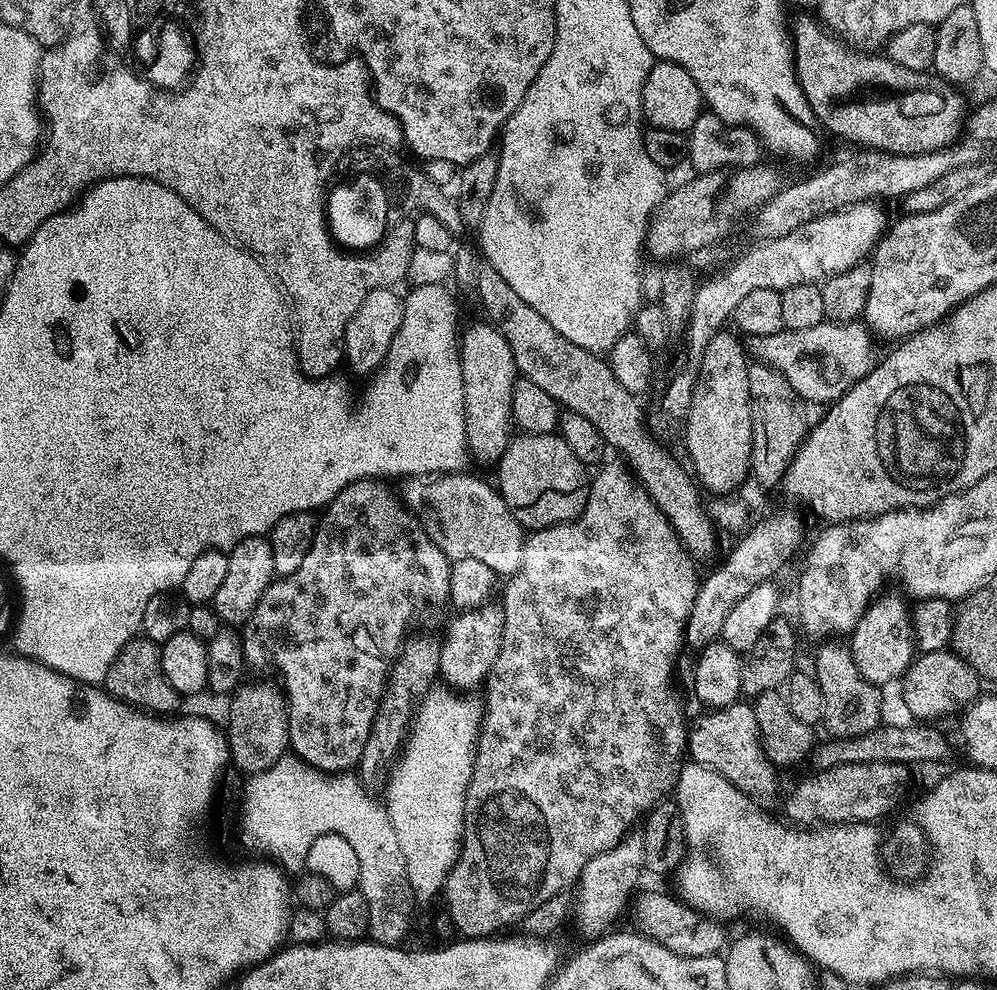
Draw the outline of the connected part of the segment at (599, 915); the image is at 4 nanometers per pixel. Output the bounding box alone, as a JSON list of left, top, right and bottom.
[574,834,644,938]

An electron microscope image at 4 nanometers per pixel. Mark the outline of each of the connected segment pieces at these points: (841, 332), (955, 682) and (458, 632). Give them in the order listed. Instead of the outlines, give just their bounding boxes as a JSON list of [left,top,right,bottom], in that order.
[[746,322,874,405],[901,649,981,722],[439,602,504,690]]

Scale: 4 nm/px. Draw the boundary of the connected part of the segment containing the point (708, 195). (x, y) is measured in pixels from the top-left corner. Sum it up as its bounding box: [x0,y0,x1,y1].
[644,164,778,262]

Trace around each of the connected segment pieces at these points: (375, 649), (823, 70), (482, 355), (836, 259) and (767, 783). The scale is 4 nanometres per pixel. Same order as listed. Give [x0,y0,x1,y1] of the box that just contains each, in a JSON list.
[[242,478,452,774],[790,14,966,156],[458,322,518,465],[688,200,886,358],[686,702,781,806]]

